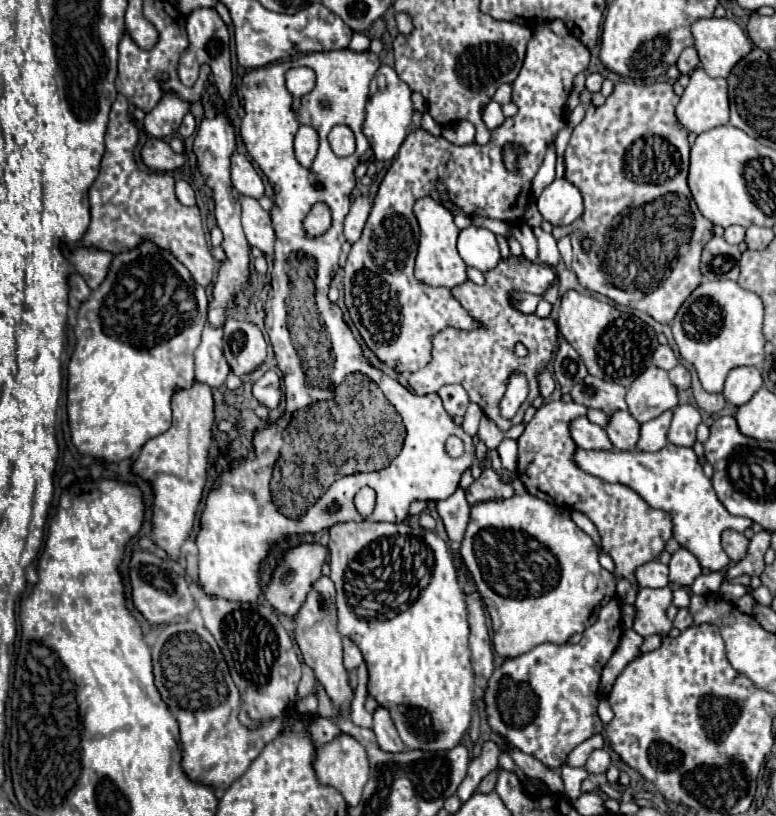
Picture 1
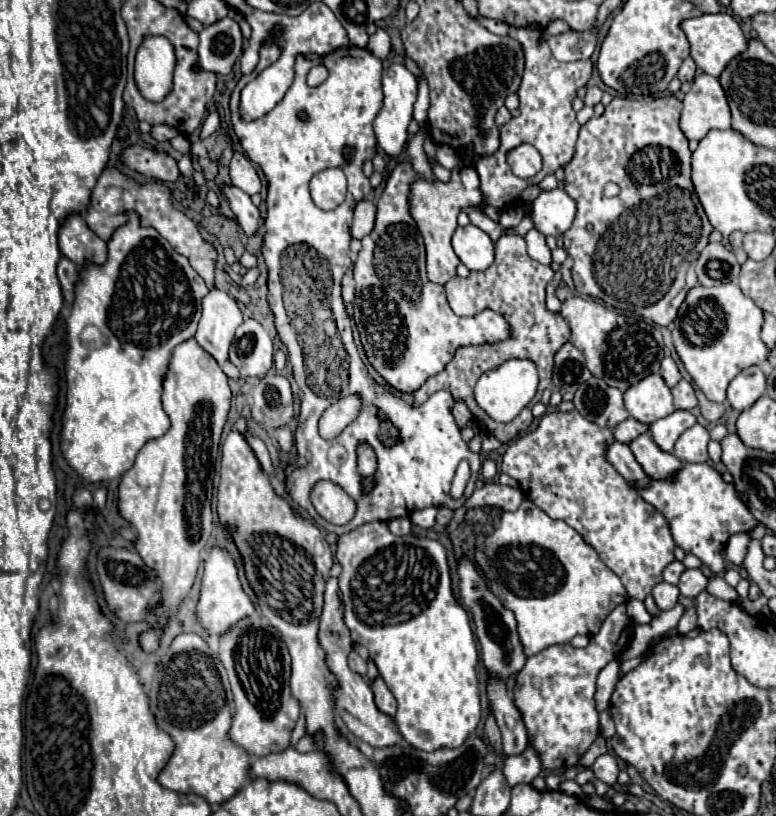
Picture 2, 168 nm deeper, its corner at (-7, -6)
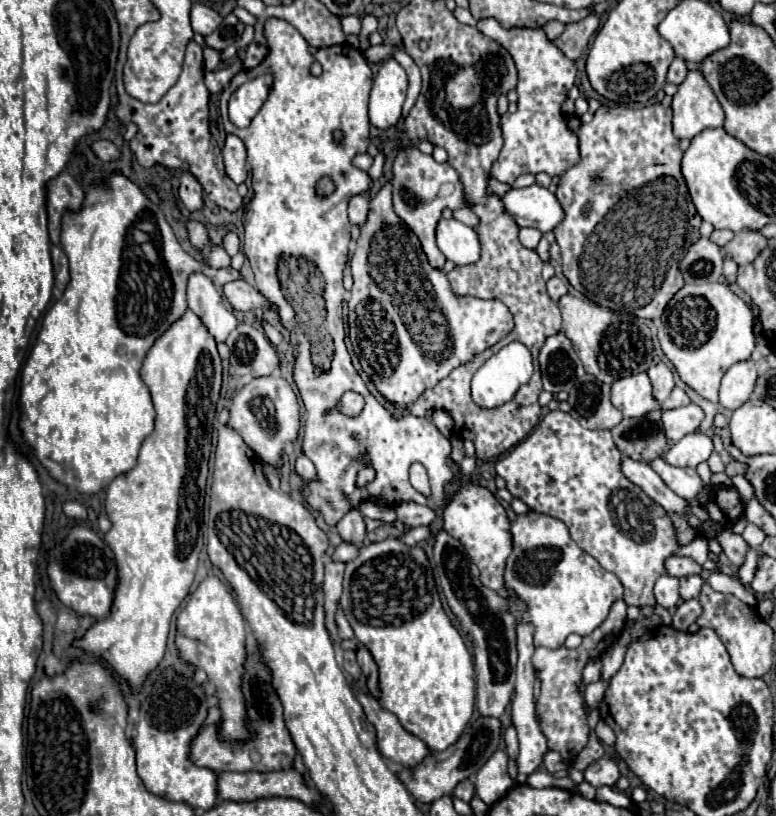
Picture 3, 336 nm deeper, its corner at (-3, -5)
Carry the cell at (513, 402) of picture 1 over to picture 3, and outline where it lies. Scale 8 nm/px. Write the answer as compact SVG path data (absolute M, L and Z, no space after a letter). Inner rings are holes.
M514 341L506 347L502 347L498 353L494 353L476 373L474 373L474 379L472 379L472 399L478 407L482 409L496 409L508 401L514 399L516 391L526 385L532 377L532 355L528 351L526 345Z

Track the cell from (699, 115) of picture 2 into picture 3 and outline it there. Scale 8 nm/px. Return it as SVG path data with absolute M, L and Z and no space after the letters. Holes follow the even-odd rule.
M690 71L672 99L674 135L692 139L708 127L724 125L724 111L700 71Z

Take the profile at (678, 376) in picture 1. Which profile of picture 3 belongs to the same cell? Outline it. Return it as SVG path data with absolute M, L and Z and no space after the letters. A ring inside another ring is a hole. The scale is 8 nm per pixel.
M674 387L670 397L662 403L662 409L676 409L676 407L684 407L684 405L690 405L690 397L680 389L680 387Z

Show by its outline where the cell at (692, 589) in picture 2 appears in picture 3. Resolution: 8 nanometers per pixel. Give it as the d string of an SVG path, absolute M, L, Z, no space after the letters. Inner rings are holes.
M686 575L680 577L680 597L682 599L696 599L702 589L702 577L700 575Z

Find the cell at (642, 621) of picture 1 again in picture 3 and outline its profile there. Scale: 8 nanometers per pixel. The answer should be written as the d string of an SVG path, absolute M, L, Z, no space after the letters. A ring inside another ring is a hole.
M662 575L654 585L654 597L656 597L656 603L662 605L664 609L674 609L680 603L678 579L670 575Z

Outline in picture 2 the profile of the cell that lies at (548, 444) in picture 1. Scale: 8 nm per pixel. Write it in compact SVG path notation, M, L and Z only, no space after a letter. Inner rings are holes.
M578 410L572 412L548 412L542 416L540 424L518 438L506 452L500 464L504 474L510 474L518 484L524 496L534 502L542 512L550 518L560 518L568 526L572 526L586 544L590 544L600 560L620 576L628 598L644 600L652 588L662 582L662 570L674 562L674 538L670 534L666 518L642 496L634 486L630 486L612 464L606 460L606 448L614 442L614 434L610 428L600 428L594 422L588 422L580 416Z

